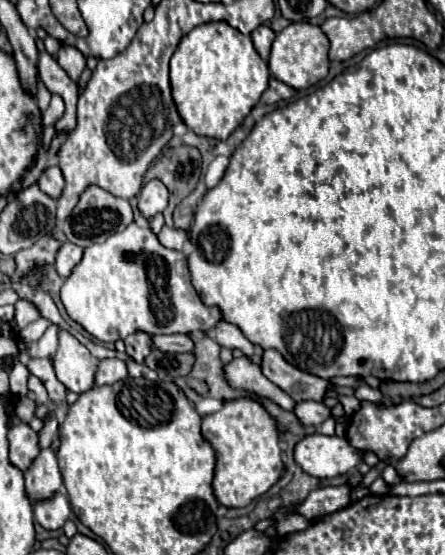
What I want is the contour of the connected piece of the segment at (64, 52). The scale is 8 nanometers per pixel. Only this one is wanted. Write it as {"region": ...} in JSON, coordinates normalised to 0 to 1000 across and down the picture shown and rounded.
{"region":[[[137,81],[137,92],[128,99],[128,110],[133,117],[151,128],[151,135],[173,146],[191,124],[191,103],[169,88],[169,85],[146,85]]]}

